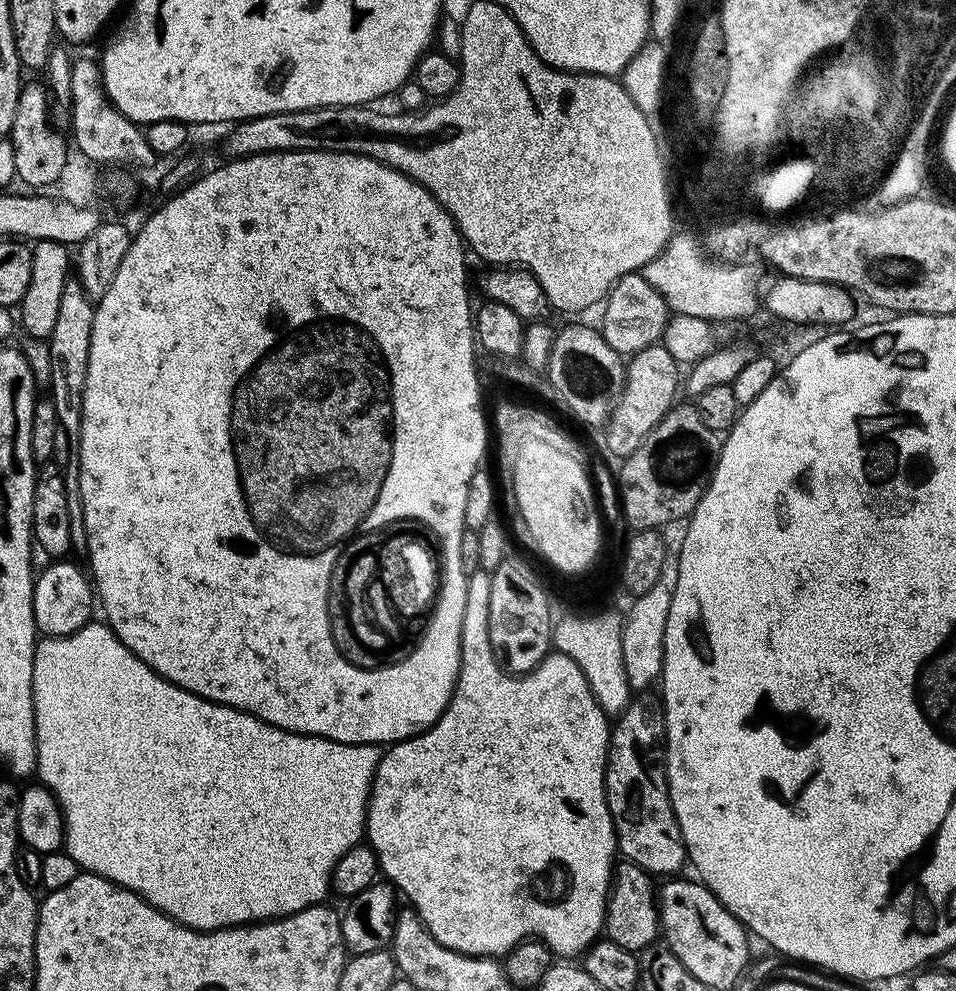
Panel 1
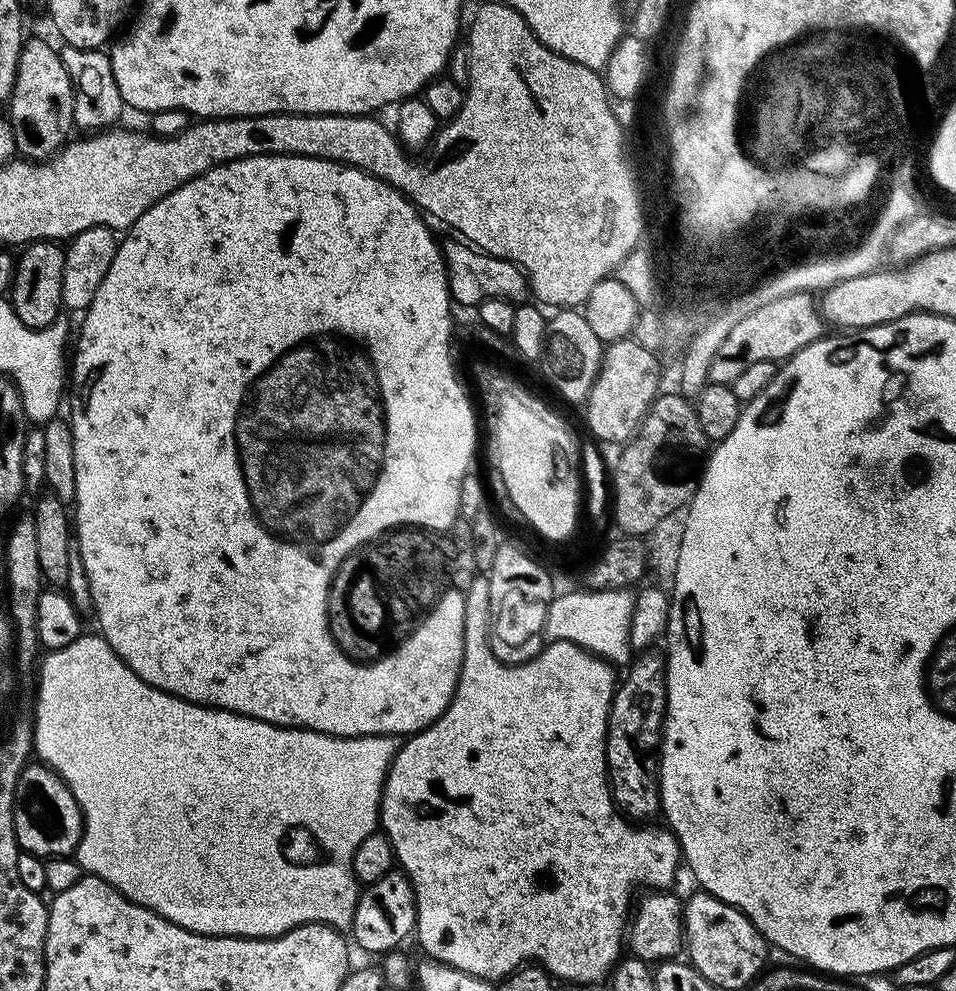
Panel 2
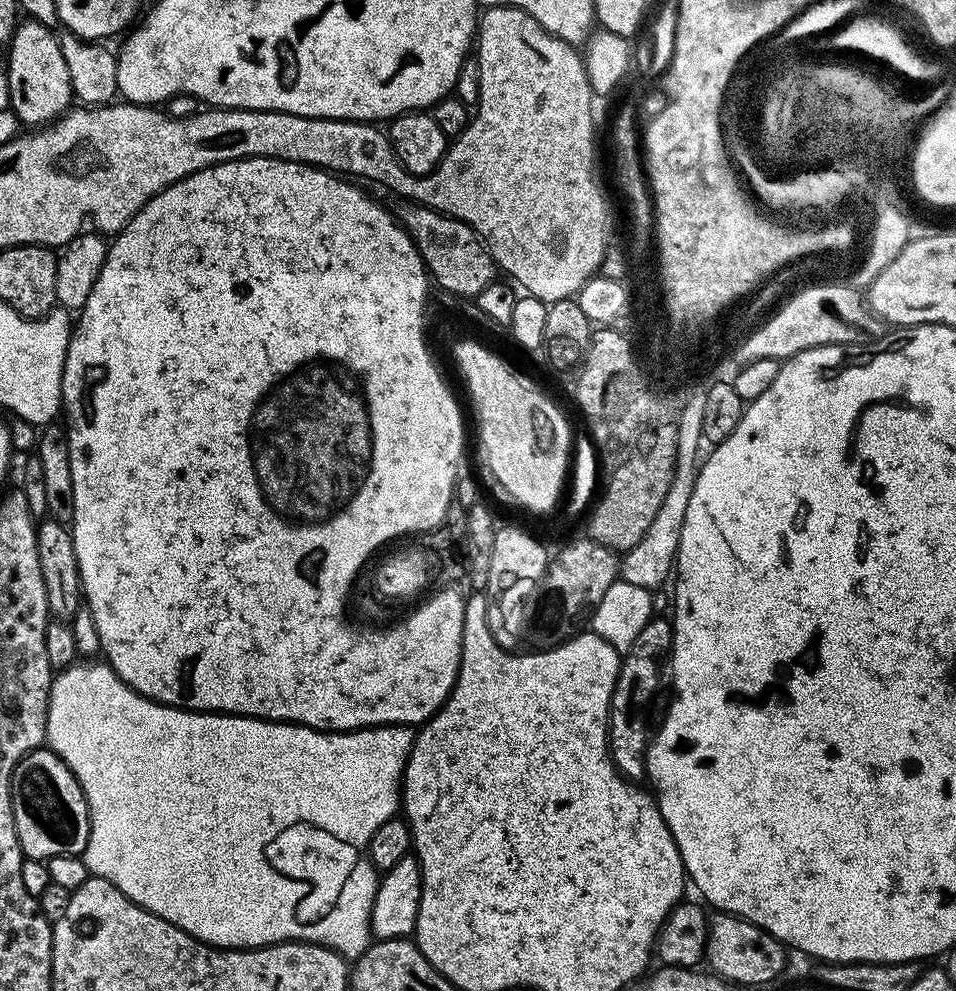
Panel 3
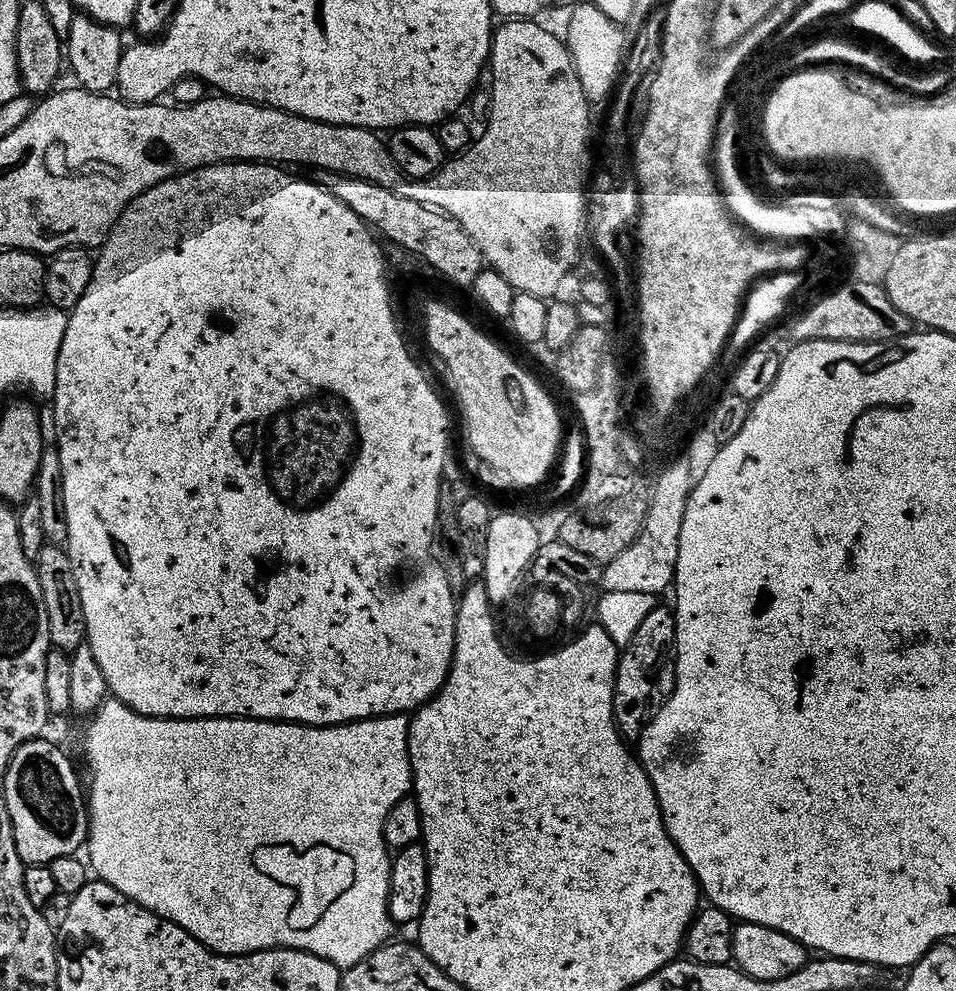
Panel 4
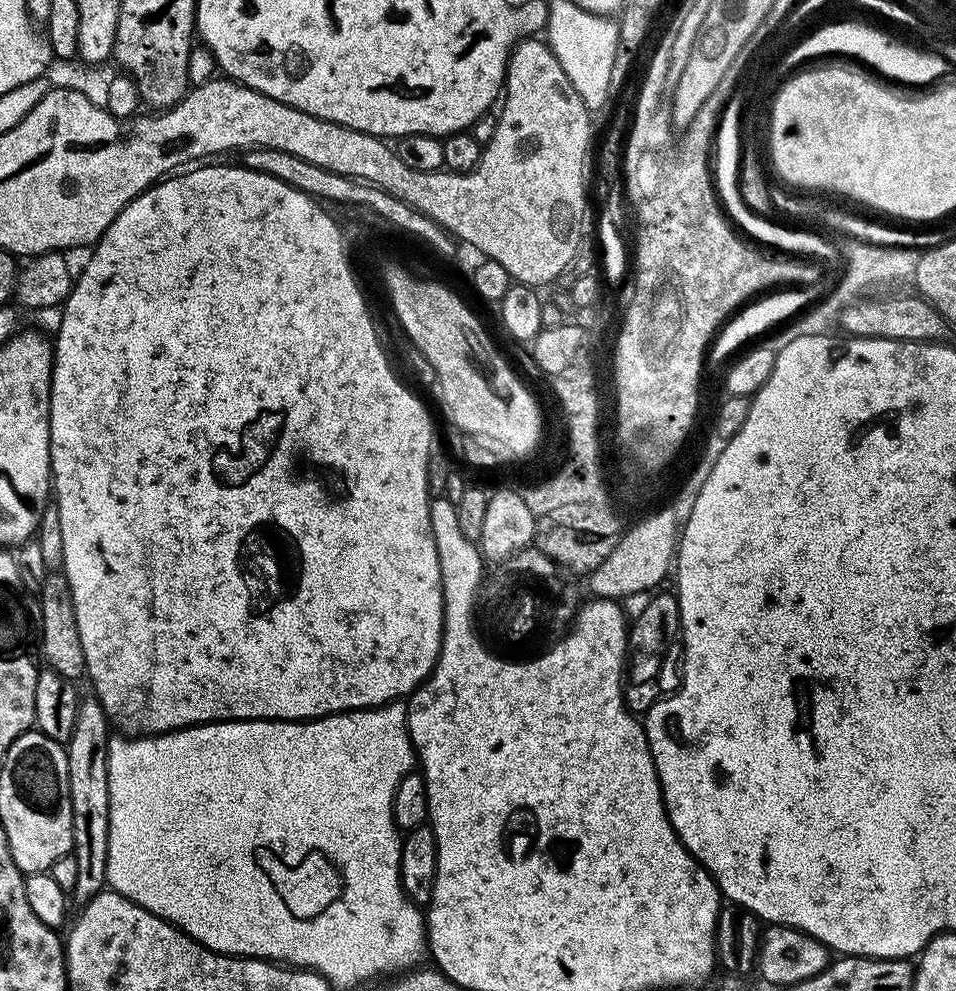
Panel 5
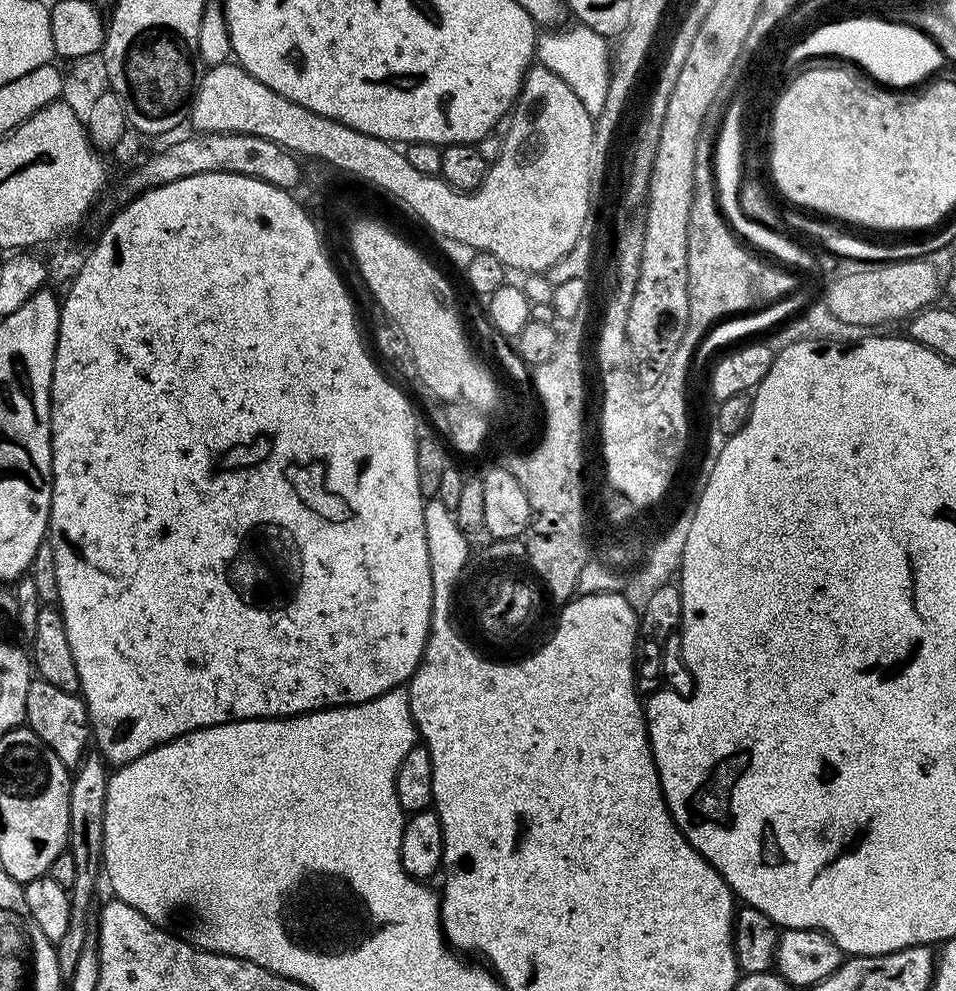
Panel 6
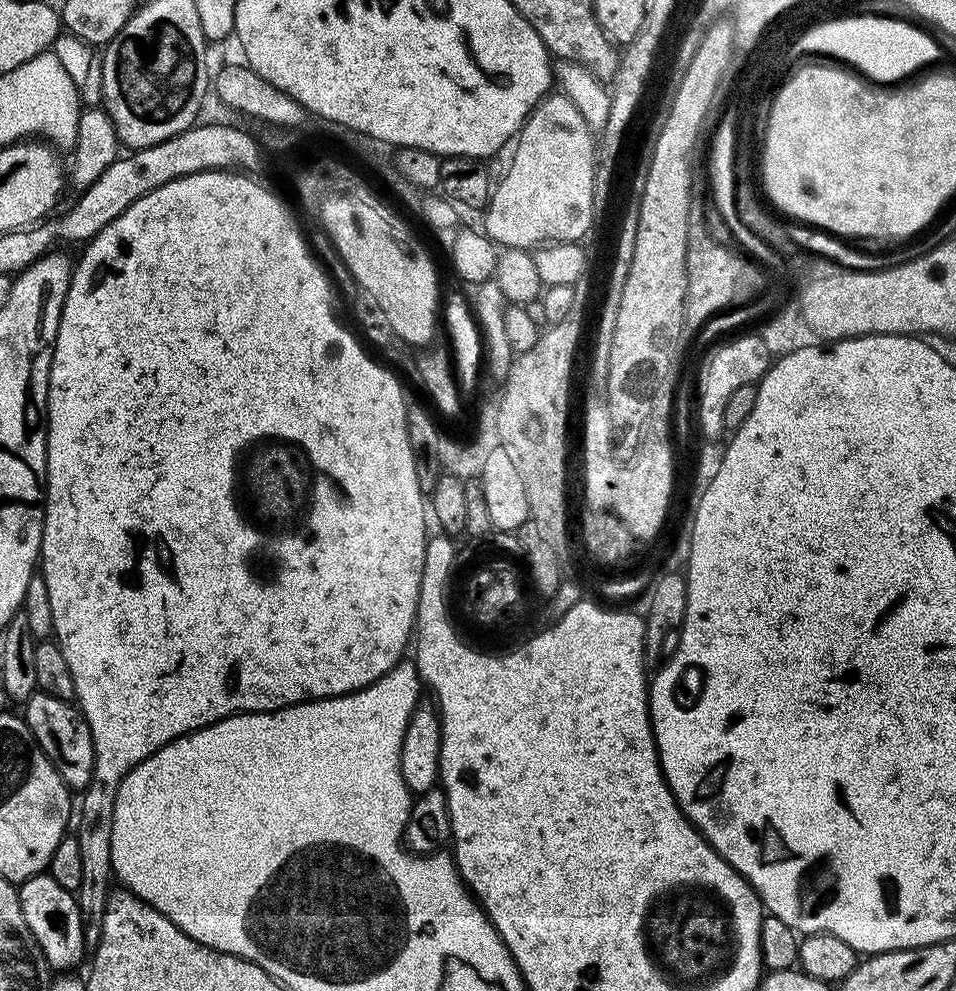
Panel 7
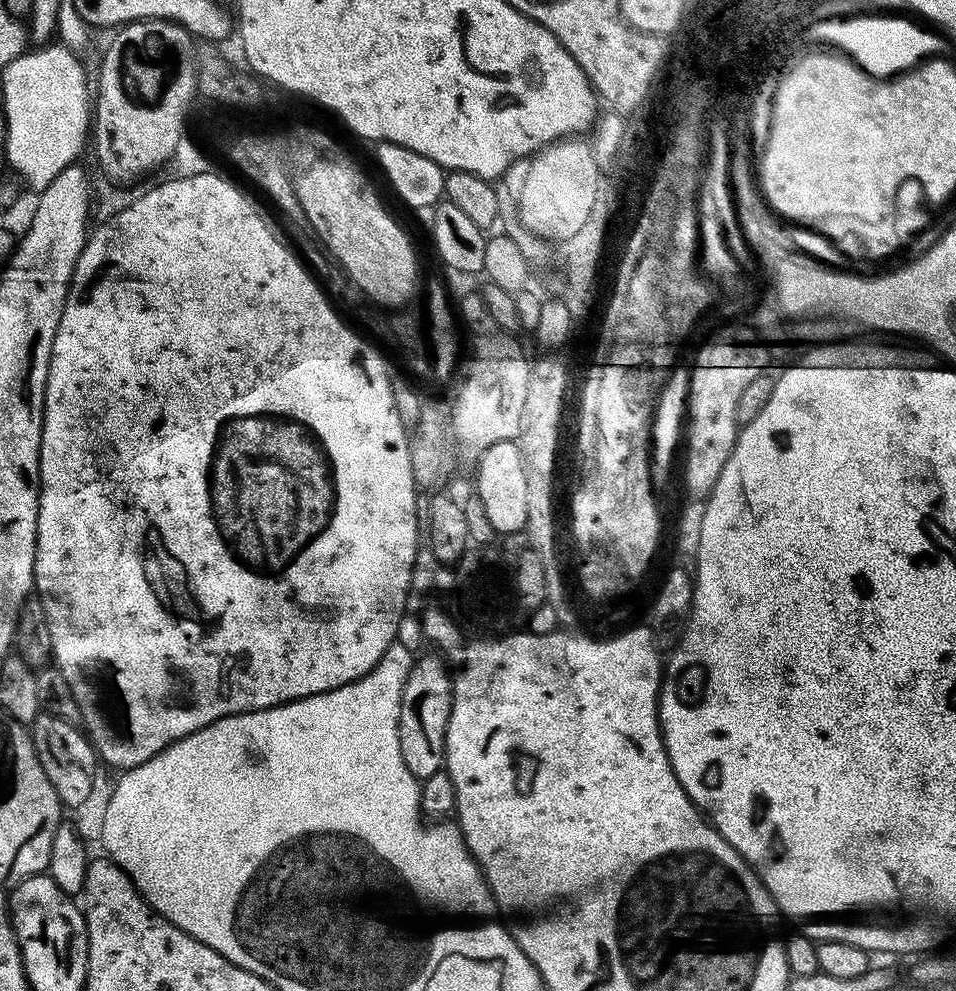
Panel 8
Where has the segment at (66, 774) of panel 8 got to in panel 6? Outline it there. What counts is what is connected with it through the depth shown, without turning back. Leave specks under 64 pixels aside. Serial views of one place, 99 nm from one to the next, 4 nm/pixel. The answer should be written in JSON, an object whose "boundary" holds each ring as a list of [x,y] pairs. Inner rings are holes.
{"boundary":[[[33,679],[30,690],[26,690],[24,719],[33,734],[50,750],[54,750],[54,754],[58,754],[58,762],[65,764],[69,770],[79,767],[90,748],[90,721],[88,707],[77,693],[58,690],[58,686],[53,686],[51,682]]]}

